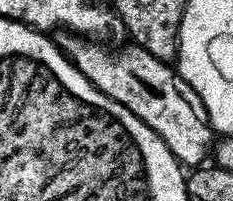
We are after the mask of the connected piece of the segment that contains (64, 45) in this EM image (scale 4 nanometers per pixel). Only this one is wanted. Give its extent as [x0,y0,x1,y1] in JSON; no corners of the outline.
[56,32,216,167]

